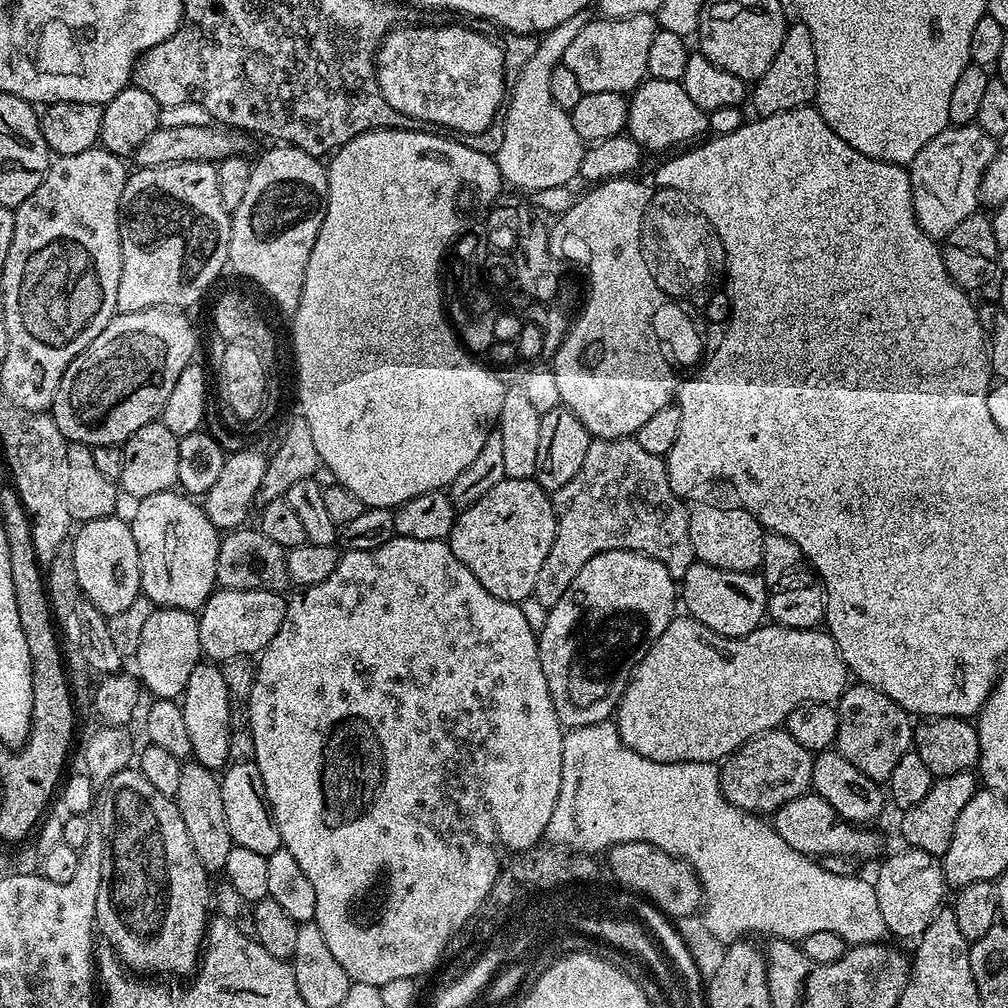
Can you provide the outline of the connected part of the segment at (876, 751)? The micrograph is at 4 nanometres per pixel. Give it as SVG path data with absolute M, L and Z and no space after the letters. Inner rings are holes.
M853 683L844 689L838 707L838 734L836 735L835 751L850 762L850 766L858 766L866 778L877 782L886 782L893 772L894 766L902 759L902 754L913 751L914 720L908 711L898 702L886 698L878 690L868 684Z

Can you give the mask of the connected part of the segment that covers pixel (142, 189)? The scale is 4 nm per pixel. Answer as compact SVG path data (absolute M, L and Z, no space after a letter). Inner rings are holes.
M183 160L166 166L136 168L122 190L120 203L122 274L118 278L117 313L147 308L189 310L194 307L228 264L231 229L232 214L222 202L215 163Z

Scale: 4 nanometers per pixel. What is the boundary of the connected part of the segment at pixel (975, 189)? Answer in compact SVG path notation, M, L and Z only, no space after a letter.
M975 122L946 127L918 150L908 168L908 177L912 183L914 218L927 236L947 238L962 218L977 211L976 203L979 205L982 200L984 171L997 151L997 141Z

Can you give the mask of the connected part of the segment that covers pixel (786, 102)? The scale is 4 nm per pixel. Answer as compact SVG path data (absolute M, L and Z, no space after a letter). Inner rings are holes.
M792 22L782 38L782 46L778 46L778 54L774 54L774 62L770 62L770 66L766 66L766 74L759 76L751 85L750 104L752 100L753 106L756 107L755 115L763 118L811 105L815 98L814 42L810 38L810 30L806 30L804 24Z

